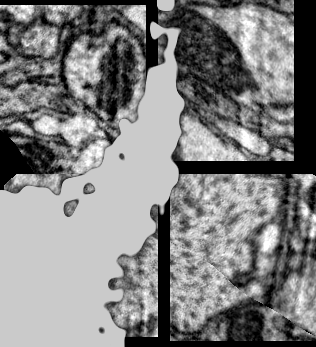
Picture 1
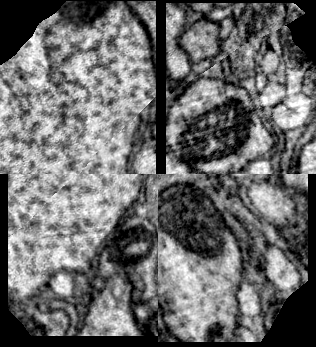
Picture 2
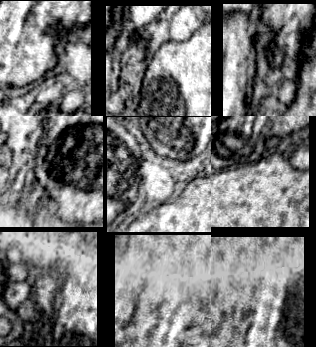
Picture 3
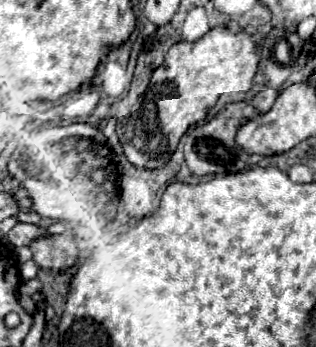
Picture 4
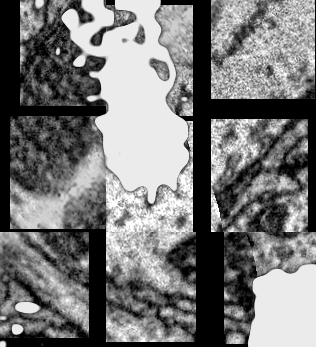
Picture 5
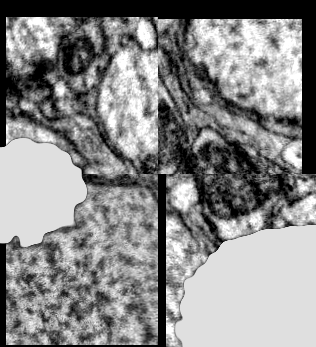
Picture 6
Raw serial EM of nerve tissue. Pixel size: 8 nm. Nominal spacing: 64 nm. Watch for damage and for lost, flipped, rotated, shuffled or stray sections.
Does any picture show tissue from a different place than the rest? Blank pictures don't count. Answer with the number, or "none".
5

